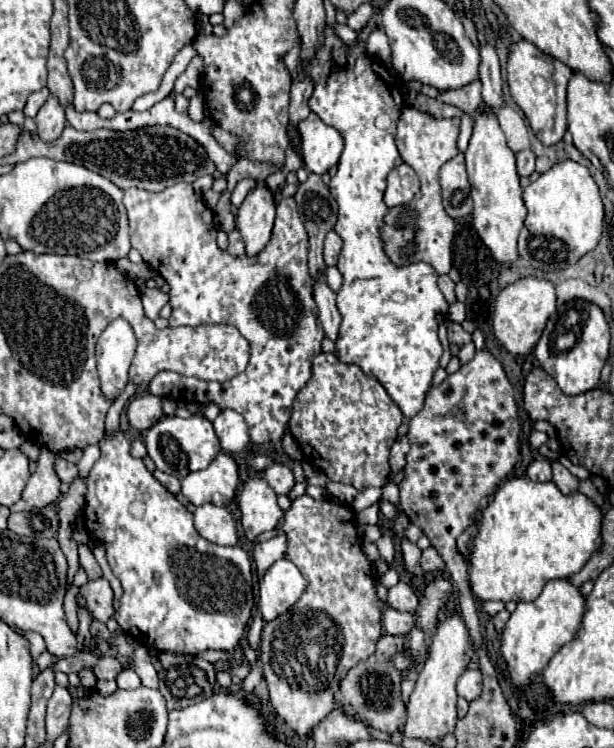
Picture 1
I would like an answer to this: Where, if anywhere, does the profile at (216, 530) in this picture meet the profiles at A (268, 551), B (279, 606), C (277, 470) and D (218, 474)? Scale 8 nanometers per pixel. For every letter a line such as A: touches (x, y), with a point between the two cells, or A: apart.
A: apart
B: apart
C: apart
D: touches (209, 503)

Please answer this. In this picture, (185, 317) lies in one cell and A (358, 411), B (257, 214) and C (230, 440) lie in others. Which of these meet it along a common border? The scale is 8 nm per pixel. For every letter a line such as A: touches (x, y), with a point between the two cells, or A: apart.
A: touches (301, 389)
B: touches (269, 238)
C: touches (244, 420)

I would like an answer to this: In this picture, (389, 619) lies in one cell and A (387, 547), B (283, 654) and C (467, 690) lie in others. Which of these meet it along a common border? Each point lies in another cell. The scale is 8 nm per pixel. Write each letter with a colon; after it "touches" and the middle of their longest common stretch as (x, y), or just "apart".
A: apart
B: touches (381, 621)
C: apart

